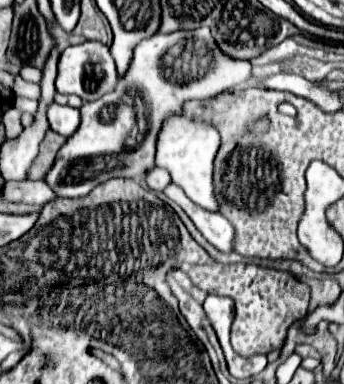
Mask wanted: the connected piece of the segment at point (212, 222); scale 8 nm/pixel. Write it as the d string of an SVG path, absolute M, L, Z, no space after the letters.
M170 184L164 194L168 198L172 198L174 202L178 202L180 208L184 208L184 212L190 216L190 220L194 222L194 226L200 230L200 234L212 244L216 246L220 252L234 252L234 228L232 224L218 212L208 212L200 206L196 206L192 200L188 200L182 192L182 188L178 188L176 184Z

